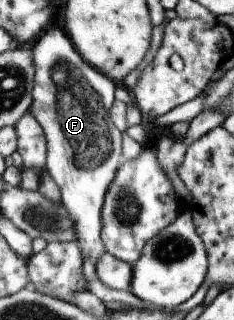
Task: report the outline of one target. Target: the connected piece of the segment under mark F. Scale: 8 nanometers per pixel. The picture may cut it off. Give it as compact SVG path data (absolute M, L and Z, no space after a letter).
M51 29L49 33L45 33L33 41L30 46L33 48L36 71L33 105L30 111L43 126L45 137L47 137L47 169L61 188L61 200L75 221L75 231L79 235L77 242L81 247L82 254L97 262L106 251L102 238L102 209L107 191L111 189L111 183L118 176L123 162L121 156L122 131L115 125L110 113L118 83L88 64L66 31Z

